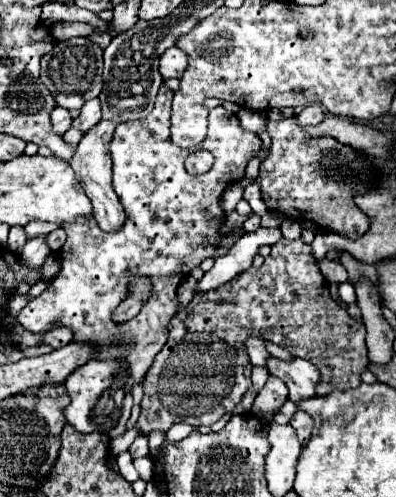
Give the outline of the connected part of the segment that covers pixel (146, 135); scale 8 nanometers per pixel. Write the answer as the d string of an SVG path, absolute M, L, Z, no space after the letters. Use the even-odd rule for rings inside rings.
M165 85L159 87L155 107L149 117L119 123L113 139L109 143L111 159L113 159L113 189L117 191L119 201L125 207L127 221L119 231L105 233L97 227L95 219L79 219L75 223L65 223L63 229L67 233L67 241L59 251L61 257L61 271L57 277L49 283L49 287L35 299L27 303L27 307L21 309L17 315L19 323L27 331L49 331L57 327L69 327L73 331L75 343L89 343L93 345L93 359L109 359L109 361L123 361L127 363L129 377L133 383L141 383L147 369L151 367L155 355L163 349L167 343L167 323L171 317L181 309L181 303L177 299L177 287L181 283L181 273L189 273L195 269L203 257L219 257L223 255L239 235L235 237L223 237L219 233L221 223L225 221L225 213L219 205L219 199L225 191L225 187L237 183L245 175L247 163L253 159L253 155L261 149L261 139L249 131L245 131L239 125L239 119L231 113L227 113L223 107L215 107L209 111L209 131L207 137L201 143L201 149L207 149L215 157L215 165L203 173L203 175L189 175L185 169L185 159L191 153L191 149L181 149L171 143L169 139L169 117L171 117L171 99L173 91ZM135 275L149 275L153 279L153 293L151 299L143 305L137 317L115 323L113 311L123 301L123 287L127 287L129 277Z

